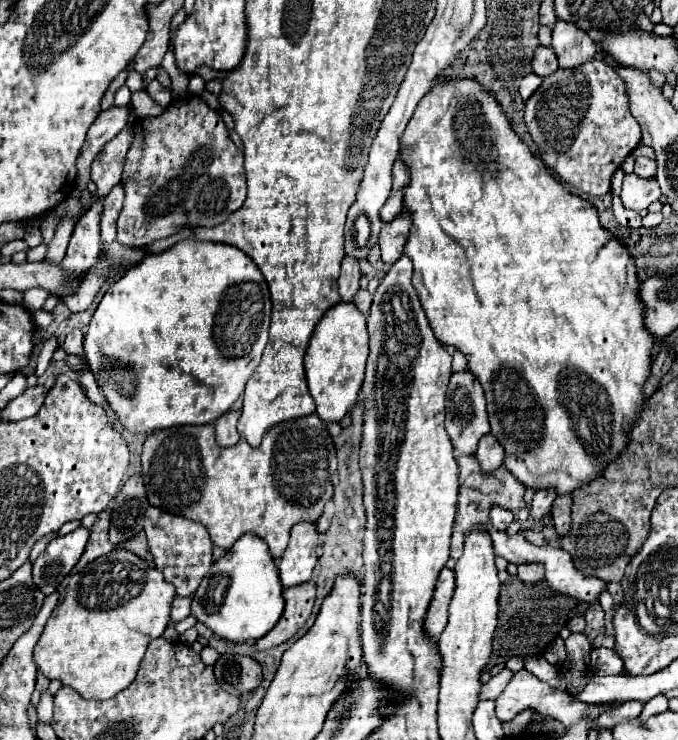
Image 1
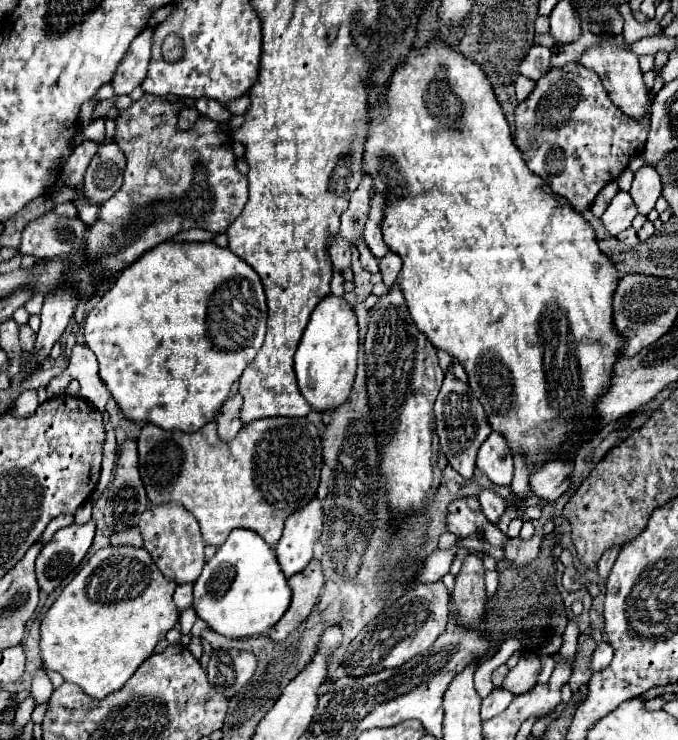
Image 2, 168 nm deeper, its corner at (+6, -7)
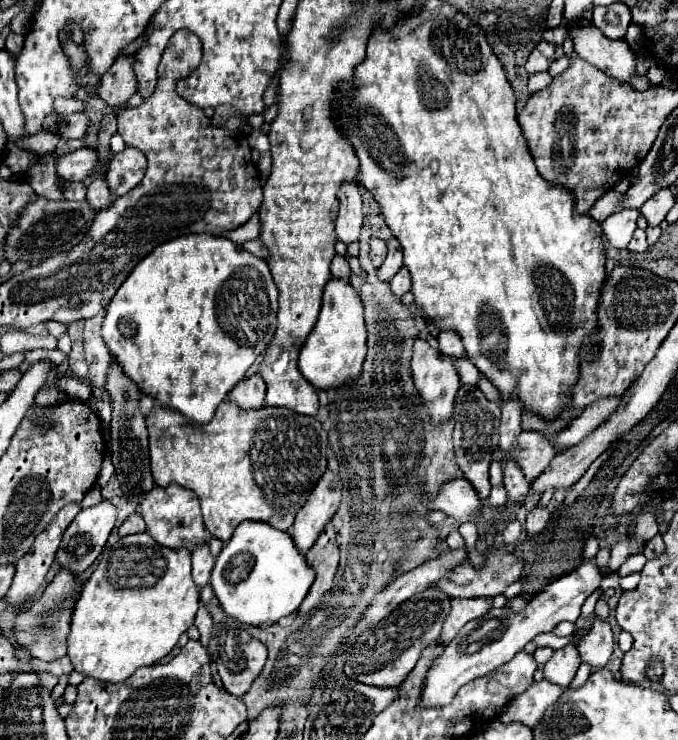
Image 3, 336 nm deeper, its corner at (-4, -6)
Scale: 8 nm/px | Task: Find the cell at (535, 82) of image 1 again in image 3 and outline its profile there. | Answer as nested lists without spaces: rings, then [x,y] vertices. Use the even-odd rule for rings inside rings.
[[[538,72],[538,74],[530,74],[530,80],[528,80],[528,92],[534,94],[534,92],[540,92],[544,88],[548,88],[552,82],[552,76],[548,72]]]

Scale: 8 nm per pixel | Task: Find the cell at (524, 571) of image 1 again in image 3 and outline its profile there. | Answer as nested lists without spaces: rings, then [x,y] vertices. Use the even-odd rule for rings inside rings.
[[[542,506],[534,508],[534,510],[528,512],[528,516],[526,516],[526,532],[528,532],[530,536],[536,536],[538,532],[544,530],[544,526],[548,524],[548,518],[550,518],[550,512],[548,512],[546,508],[542,508]]]

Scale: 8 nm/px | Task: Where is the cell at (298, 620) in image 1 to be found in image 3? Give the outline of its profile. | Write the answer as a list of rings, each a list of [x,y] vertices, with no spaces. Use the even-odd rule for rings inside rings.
[[[332,522],[326,524],[326,528],[320,532],[318,540],[314,542],[314,546],[310,548],[310,552],[306,552],[306,560],[316,568],[316,580],[308,592],[308,598],[302,602],[302,606],[298,608],[298,614],[306,614],[308,610],[312,610],[320,598],[332,588],[334,582],[334,574],[338,570],[338,544],[336,544],[336,528]]]

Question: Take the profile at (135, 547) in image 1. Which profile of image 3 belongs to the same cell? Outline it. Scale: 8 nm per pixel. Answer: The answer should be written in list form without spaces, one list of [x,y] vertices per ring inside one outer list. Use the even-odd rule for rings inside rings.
[[[132,512],[124,524],[118,528],[118,534],[120,536],[128,536],[128,534],[134,534],[134,532],[144,532],[146,526],[144,526],[144,518],[140,512]]]

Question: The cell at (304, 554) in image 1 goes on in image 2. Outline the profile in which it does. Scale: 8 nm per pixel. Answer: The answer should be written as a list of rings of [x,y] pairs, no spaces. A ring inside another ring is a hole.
[[[318,499],[286,519],[284,535],[276,545],[276,557],[286,577],[292,577],[312,561],[314,543],[322,533],[322,505]]]

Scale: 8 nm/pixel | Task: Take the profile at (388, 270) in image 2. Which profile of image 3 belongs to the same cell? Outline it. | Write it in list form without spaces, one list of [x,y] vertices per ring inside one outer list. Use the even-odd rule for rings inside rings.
[[[402,268],[402,270],[400,270],[400,272],[390,280],[390,288],[392,288],[392,292],[394,292],[396,296],[402,296],[402,294],[410,292],[410,288],[412,288],[410,272],[408,272],[406,268]]]

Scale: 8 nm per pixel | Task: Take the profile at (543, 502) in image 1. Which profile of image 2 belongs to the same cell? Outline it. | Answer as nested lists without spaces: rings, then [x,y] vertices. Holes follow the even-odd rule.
[[[560,461],[546,463],[540,471],[530,475],[532,495],[538,497],[542,505],[554,503],[568,489],[572,467],[574,463],[560,463]]]

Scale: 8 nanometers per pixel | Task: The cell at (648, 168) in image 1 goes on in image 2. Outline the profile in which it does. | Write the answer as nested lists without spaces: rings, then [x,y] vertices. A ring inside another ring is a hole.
[[[644,165],[634,173],[630,195],[638,207],[638,213],[648,215],[654,209],[654,203],[660,197],[660,191],[662,191],[662,181],[654,171],[654,167]]]

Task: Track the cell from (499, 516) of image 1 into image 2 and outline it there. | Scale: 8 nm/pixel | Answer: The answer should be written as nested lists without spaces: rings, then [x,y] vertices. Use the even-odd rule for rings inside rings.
[[[490,489],[482,491],[480,497],[478,497],[478,501],[480,501],[480,505],[482,505],[484,515],[496,525],[496,523],[500,521],[500,517],[504,515],[504,511],[506,511],[506,503],[504,503],[494,491],[490,491]]]

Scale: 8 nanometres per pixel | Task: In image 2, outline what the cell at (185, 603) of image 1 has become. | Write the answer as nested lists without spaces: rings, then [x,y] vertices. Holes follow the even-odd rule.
[[[192,585],[176,587],[176,591],[174,591],[174,603],[176,603],[178,611],[188,609],[192,605]]]

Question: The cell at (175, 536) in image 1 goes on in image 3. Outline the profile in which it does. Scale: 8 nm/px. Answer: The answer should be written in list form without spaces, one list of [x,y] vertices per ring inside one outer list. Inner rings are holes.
[[[168,484],[168,486],[154,486],[144,494],[144,500],[140,504],[140,512],[146,520],[146,532],[162,546],[168,548],[188,548],[194,550],[194,546],[204,540],[206,528],[200,514],[200,502],[196,494],[184,486]]]

